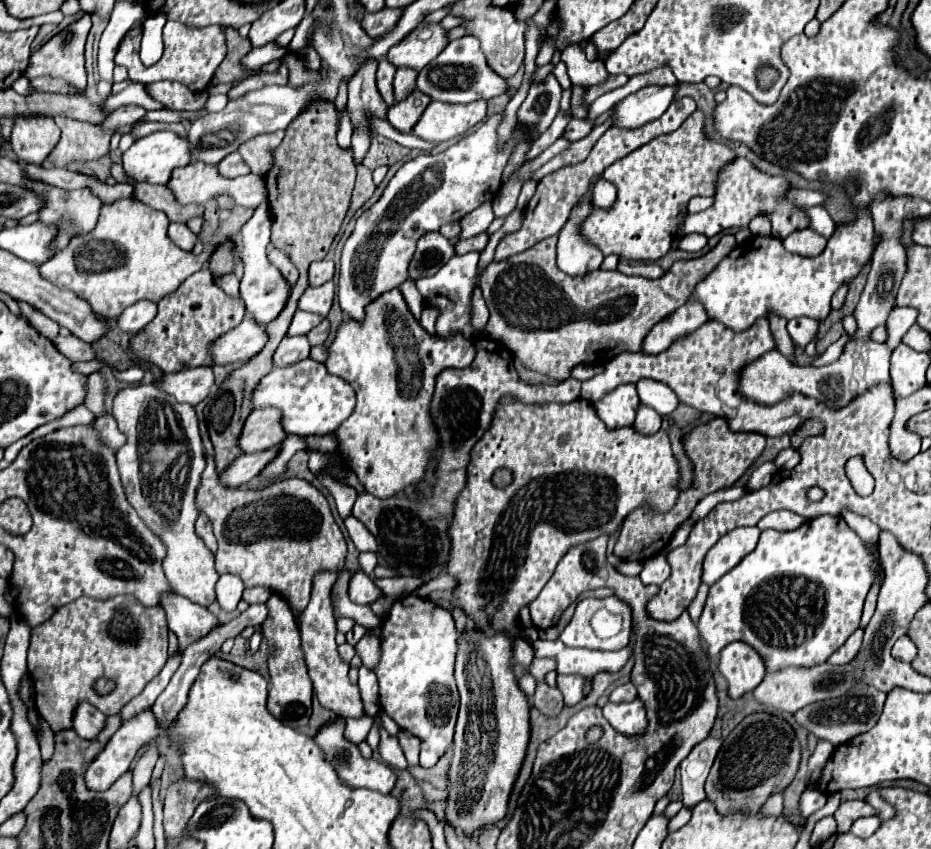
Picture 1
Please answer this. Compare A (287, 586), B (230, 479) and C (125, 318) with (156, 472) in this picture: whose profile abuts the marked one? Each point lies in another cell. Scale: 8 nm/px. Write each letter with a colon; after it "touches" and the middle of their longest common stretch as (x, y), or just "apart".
A: touches (199, 484)
B: apart
C: apart

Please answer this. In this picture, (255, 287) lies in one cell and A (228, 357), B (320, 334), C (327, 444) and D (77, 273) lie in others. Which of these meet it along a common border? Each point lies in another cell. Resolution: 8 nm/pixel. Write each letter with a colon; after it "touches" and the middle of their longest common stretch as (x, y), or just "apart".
A: touches (259, 323)
B: apart
C: apart
D: touches (246, 223)

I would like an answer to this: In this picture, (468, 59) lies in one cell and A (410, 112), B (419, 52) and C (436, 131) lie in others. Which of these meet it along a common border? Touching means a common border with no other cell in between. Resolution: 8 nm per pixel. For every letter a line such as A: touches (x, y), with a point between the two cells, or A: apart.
A: touches (424, 93)
B: touches (434, 57)
C: touches (458, 103)

